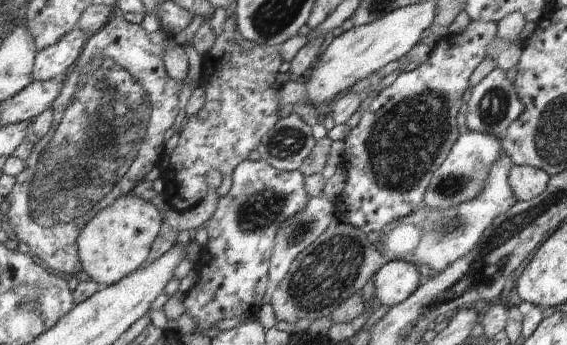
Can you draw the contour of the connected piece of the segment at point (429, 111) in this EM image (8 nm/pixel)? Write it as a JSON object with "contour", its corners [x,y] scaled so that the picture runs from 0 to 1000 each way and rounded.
{"contour":[[[834,58],[829,61],[811,96],[794,96],[787,99],[783,107],[776,107],[758,142],[758,157],[751,180],[735,186],[734,197],[723,209],[709,206],[709,212],[704,212],[688,246],[681,249],[681,255],[656,287],[647,316],[635,336],[630,362],[616,377],[614,394],[607,409],[601,475],[607,481],[608,522],[598,568],[589,580],[593,629],[596,638],[603,646],[623,652],[633,661],[640,675],[649,678],[649,672],[656,672],[656,667],[677,667],[693,638],[714,629],[725,614],[737,609],[737,603],[746,594],[746,562],[762,501],[780,475],[797,414],[804,406],[804,397],[813,380],[806,371],[802,336],[808,328],[810,307],[817,301],[811,290],[815,290],[815,267],[825,252],[825,223],[836,197],[841,194],[841,186],[854,174],[852,162],[855,159],[857,130],[875,107],[875,87],[877,75],[871,67]]]}

